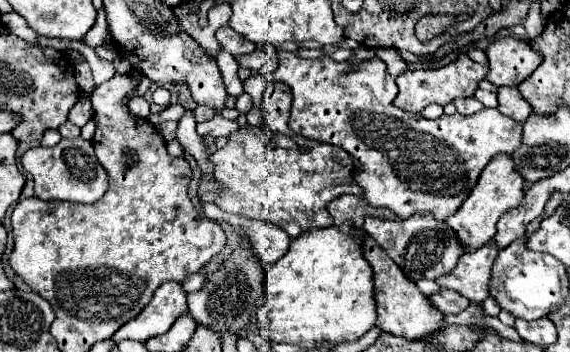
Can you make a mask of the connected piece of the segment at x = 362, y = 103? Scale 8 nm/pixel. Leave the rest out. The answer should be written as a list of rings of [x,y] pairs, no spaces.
[[[279,51],[277,57],[279,67],[271,75],[271,79],[283,81],[291,87],[293,93],[293,107],[289,119],[291,131],[307,139],[343,147],[355,161],[355,181],[363,187],[367,203],[375,207],[387,207],[399,219],[407,219],[419,211],[431,211],[435,219],[445,221],[469,197],[479,179],[479,173],[491,161],[491,157],[501,151],[513,153],[515,147],[519,147],[521,143],[523,123],[507,119],[497,109],[483,109],[471,117],[463,117],[459,113],[451,117],[441,115],[435,121],[423,119],[421,115],[407,115],[407,111],[393,105],[393,99],[397,95],[397,83],[395,77],[387,73],[387,65],[381,59],[337,63],[329,57],[301,59],[289,51]]]

